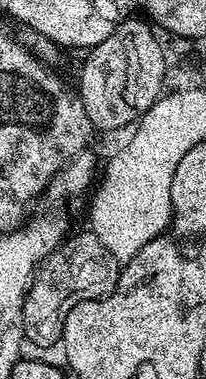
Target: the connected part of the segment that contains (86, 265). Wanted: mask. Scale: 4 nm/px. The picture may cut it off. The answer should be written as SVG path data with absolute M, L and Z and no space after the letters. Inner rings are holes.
M92 231L67 236L41 262L34 281L26 292L22 308L22 332L32 343L56 343L62 339L62 318L68 306L83 297L97 299L106 296L118 283L119 266Z

